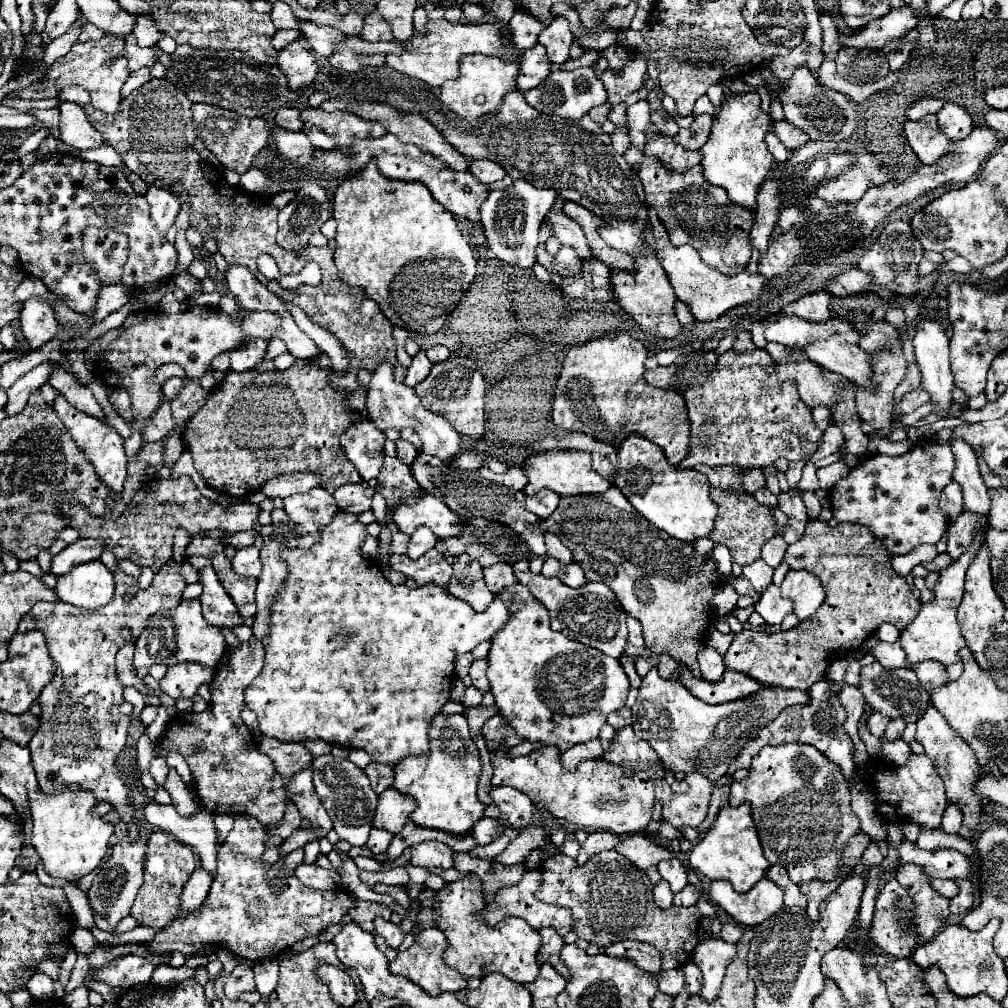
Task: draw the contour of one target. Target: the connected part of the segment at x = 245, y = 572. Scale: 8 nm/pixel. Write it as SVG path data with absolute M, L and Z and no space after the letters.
M256 547L240 549L232 559L232 567L242 577L258 577L262 573L262 561Z

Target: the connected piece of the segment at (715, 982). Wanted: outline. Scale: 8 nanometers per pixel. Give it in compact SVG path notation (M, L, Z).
M710 937L696 945L694 963L700 967L704 977L700 997L704 997L706 1001L714 1001L718 997L726 967L734 961L734 957L736 957L736 945L726 943L720 937Z

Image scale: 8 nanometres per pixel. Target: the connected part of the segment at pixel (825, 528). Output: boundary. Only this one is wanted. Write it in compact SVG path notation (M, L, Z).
M808 521L804 537L798 543L788 545L784 561L790 565L790 569L806 569L812 575L818 575L818 579L822 581L822 587L826 591L824 603L810 619L800 621L800 625L796 629L790 629L784 633L774 633L774 635L766 635L756 629L744 629L744 631L736 633L734 641L730 643L730 647L724 655L726 667L748 675L762 685L780 685L780 687L788 687L788 689L804 689L806 691L806 687L816 683L826 673L826 661L830 659L830 653L858 651L862 647L864 639L870 633L876 633L876 629L882 623L892 623L902 631L918 613L920 601L912 595L906 579L896 575L888 567L890 557L892 555L886 555L886 551L882 551L882 547L878 547L878 543L874 543L874 539L870 539L870 533L864 527L854 527L852 523L840 523L830 529L830 525L824 521Z

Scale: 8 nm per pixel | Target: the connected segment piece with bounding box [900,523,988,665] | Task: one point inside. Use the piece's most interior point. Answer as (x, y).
(935, 634)

